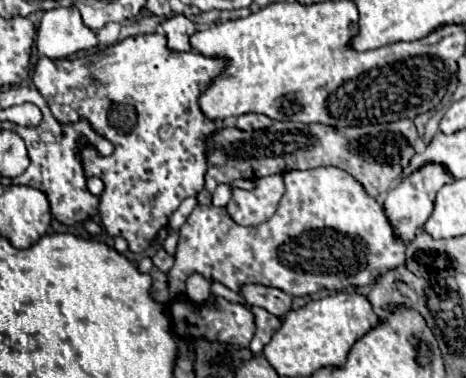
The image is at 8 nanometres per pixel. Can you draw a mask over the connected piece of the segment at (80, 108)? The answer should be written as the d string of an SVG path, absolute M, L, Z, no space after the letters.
M164 34L130 36L104 52L98 50L84 58L38 60L34 84L48 102L52 114L64 124L86 118L96 132L104 134L114 144L114 152L104 158L104 200L100 198L100 218L104 230L110 236L124 236L132 252L146 250L168 224L168 218L180 202L188 196L196 196L204 188L206 140L216 126L202 114L198 96L208 90L226 64L224 58L210 58L198 52L174 52L168 48Z

